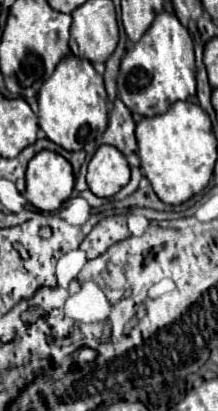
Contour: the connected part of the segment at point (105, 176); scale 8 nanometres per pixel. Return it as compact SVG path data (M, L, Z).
M101 146L87 166L89 190L99 198L111 198L129 184L129 164L115 146Z

